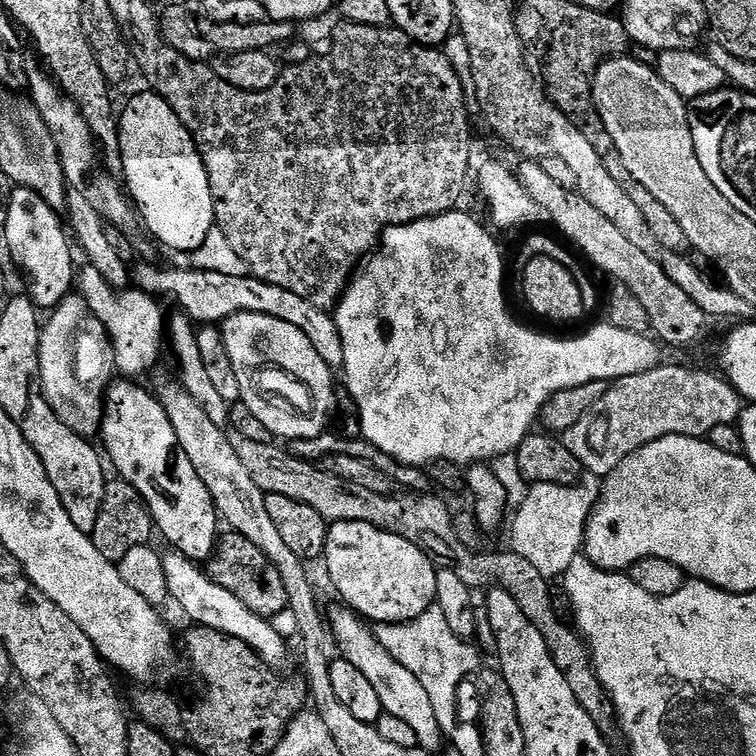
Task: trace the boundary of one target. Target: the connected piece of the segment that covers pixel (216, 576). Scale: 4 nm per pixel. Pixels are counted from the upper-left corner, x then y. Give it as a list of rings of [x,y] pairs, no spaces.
[[[228,530],[217,539],[216,548],[206,561],[206,573],[209,579],[225,590],[230,590],[235,597],[248,606],[254,614],[262,617],[275,618],[280,611],[288,607],[286,589],[282,586],[281,575],[254,542],[242,534]]]

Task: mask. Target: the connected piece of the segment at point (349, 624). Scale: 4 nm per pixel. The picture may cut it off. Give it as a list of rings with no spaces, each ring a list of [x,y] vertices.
[[[339,606],[330,614],[331,631],[337,640],[339,655],[349,660],[362,674],[366,674],[366,682],[371,682],[374,690],[378,690],[378,698],[382,702],[384,712],[400,718],[406,722],[415,734],[416,743],[425,753],[441,751],[440,731],[442,725],[435,714],[435,703],[430,700],[422,683],[410,672],[406,666],[402,666],[382,646],[379,635],[372,632],[367,623],[357,613],[347,606]]]

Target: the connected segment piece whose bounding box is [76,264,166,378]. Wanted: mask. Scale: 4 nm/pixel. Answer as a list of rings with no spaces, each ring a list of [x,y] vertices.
[[[94,264],[79,267],[76,286],[88,308],[107,330],[113,367],[117,373],[126,378],[138,378],[136,376],[148,371],[159,358],[166,336],[166,316],[162,314],[161,303],[137,288],[129,288],[121,296],[116,295],[116,290],[106,283],[99,267]]]

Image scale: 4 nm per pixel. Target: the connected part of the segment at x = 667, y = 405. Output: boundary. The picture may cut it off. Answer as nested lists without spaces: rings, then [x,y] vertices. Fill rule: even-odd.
[[[664,362],[645,372],[617,380],[602,398],[598,398],[598,402],[594,402],[594,406],[590,406],[590,410],[586,410],[586,414],[582,414],[582,418],[578,418],[578,422],[574,422],[574,426],[570,426],[568,432],[563,433],[564,445],[570,454],[574,454],[574,458],[578,458],[585,473],[603,478],[611,474],[627,456],[633,456],[650,442],[667,436],[704,438],[710,430],[714,430],[714,426],[736,424],[740,418],[742,397],[723,375],[713,372],[703,372],[700,368],[679,368],[676,364]]]

